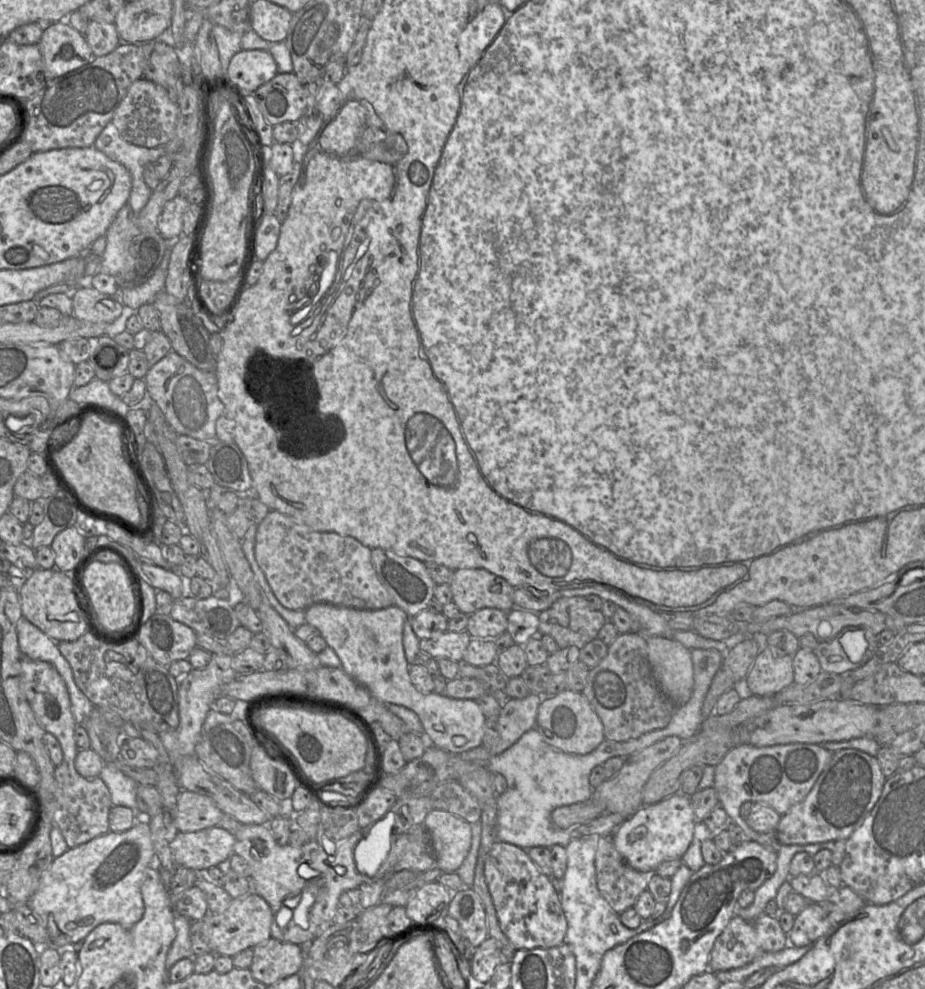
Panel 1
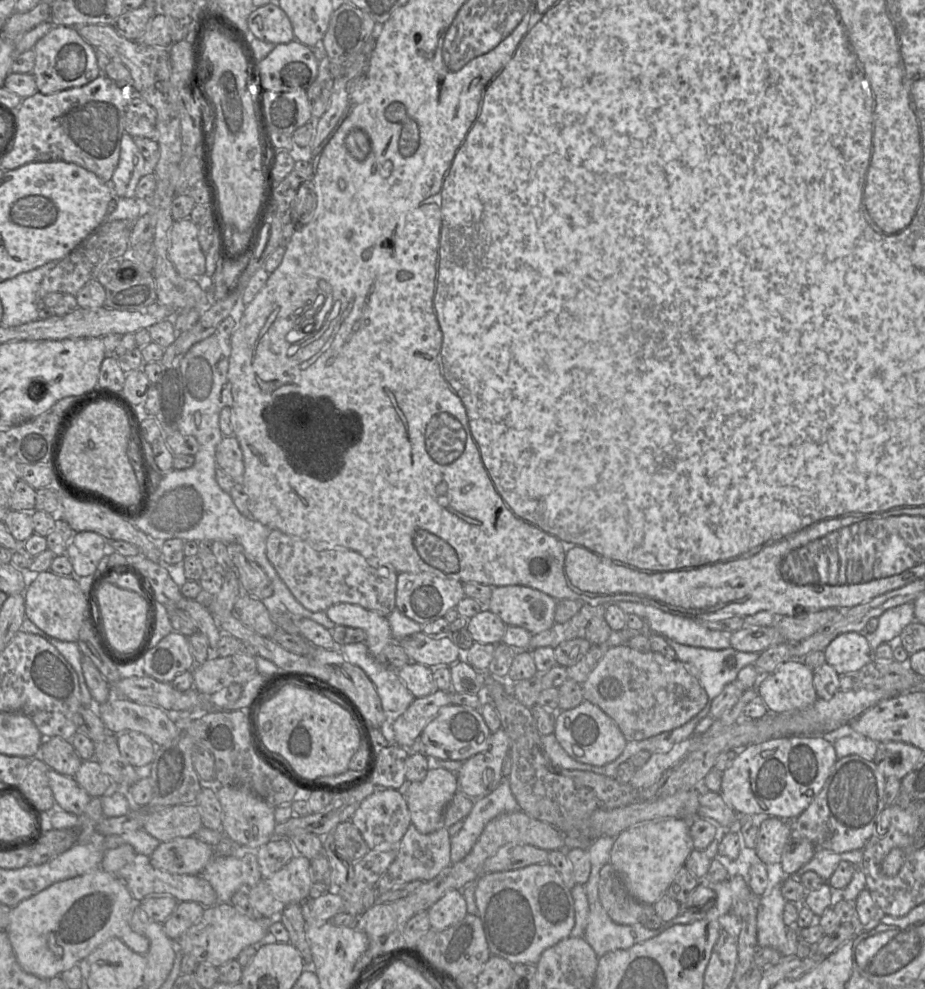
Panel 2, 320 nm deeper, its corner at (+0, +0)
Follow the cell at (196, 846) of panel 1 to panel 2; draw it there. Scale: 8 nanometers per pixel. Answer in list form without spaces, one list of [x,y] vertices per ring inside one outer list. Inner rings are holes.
[[[190,836],[161,842],[150,861],[155,868],[170,873],[195,875],[204,871],[214,855],[214,847]]]

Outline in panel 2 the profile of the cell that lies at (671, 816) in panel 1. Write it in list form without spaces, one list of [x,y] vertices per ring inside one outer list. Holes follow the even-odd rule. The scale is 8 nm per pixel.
[[[658,818],[642,821],[622,831],[615,838],[609,863],[634,899],[653,905],[666,894],[693,849],[690,821]]]

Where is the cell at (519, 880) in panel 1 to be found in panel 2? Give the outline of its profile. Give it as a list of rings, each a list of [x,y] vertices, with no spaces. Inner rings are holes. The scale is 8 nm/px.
[[[549,863],[533,864],[513,871],[482,874],[475,882],[474,896],[491,955],[499,956],[512,965],[536,965],[541,954],[569,937],[575,925],[571,891],[564,884],[559,872]]]

